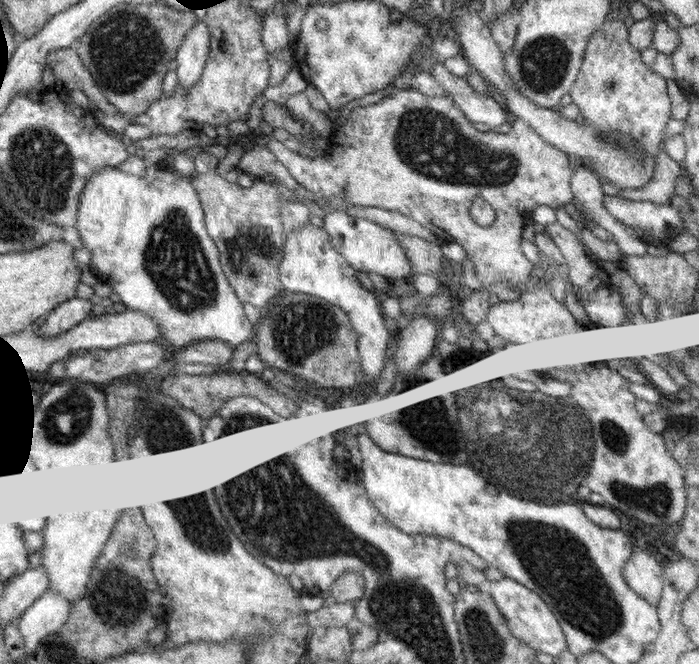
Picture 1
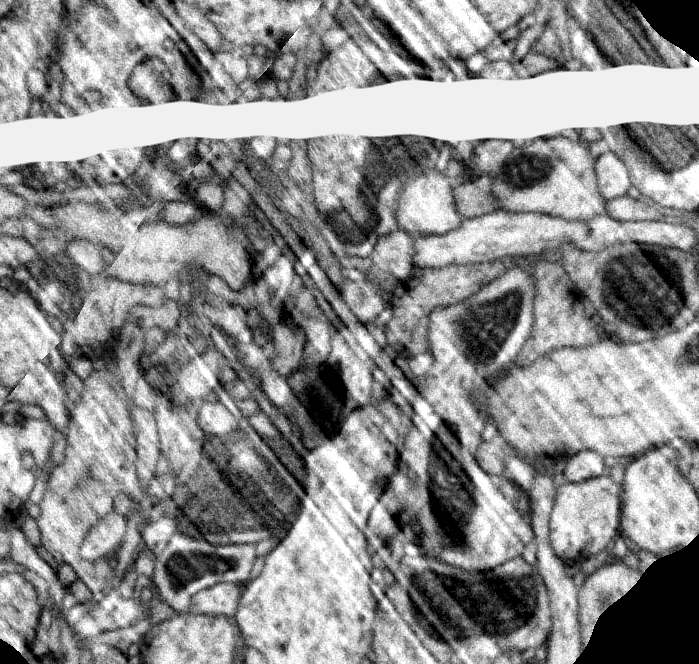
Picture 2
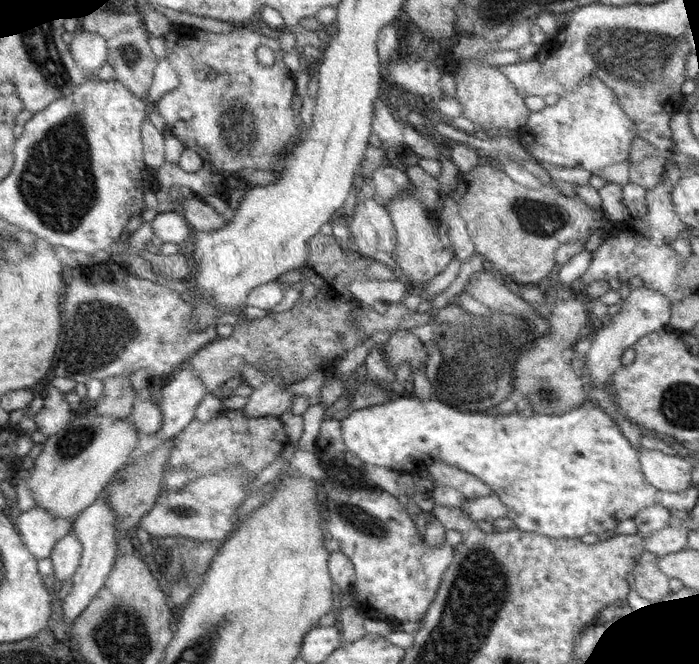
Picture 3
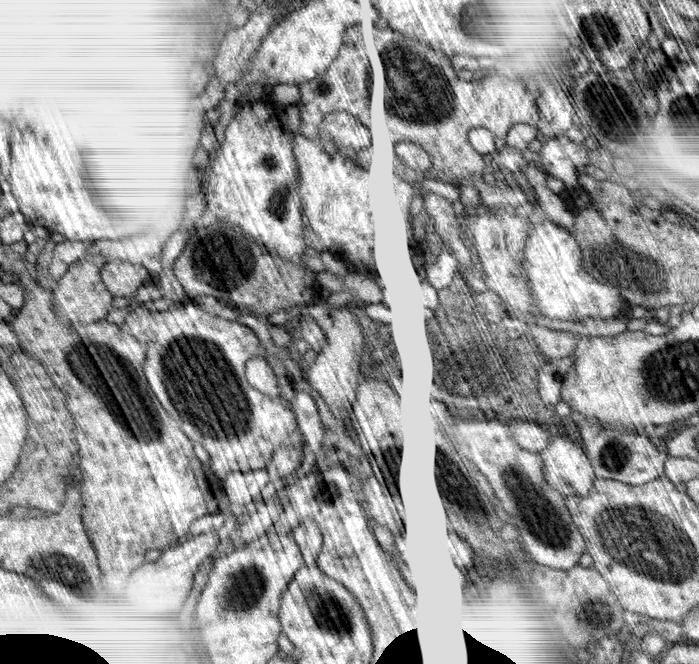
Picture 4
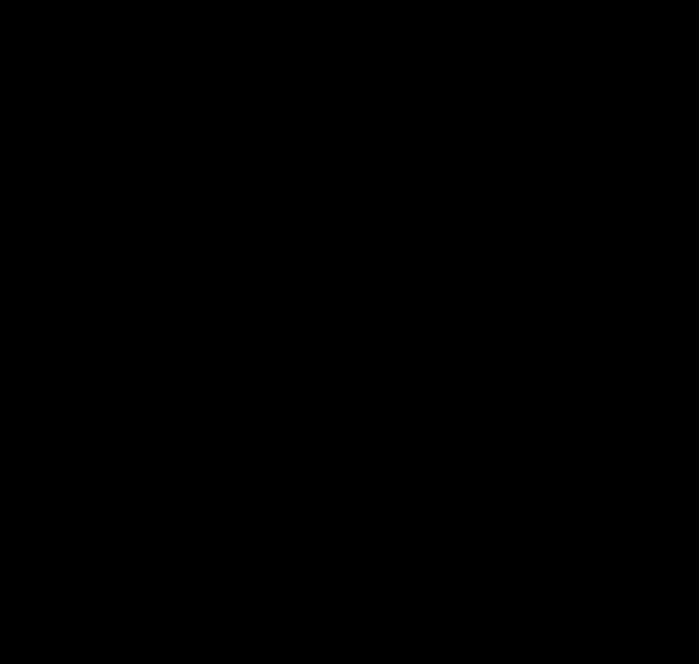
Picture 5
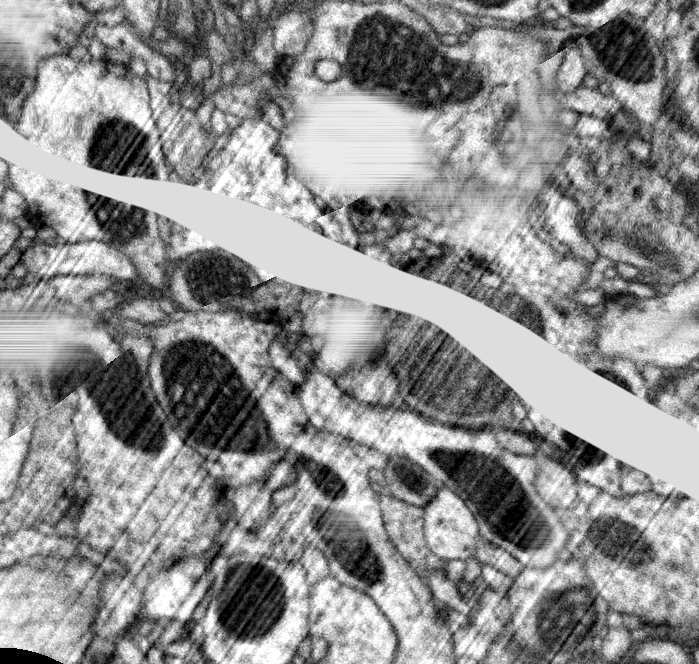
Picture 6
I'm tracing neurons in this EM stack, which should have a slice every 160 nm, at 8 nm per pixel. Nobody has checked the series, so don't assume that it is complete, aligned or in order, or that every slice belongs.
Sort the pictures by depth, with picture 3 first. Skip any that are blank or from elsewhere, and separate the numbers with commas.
3, 2, 1, 6, 4

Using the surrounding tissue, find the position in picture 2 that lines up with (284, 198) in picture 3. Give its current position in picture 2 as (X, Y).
(188, 235)

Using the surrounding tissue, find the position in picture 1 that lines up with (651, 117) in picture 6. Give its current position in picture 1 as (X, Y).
(664, 217)

